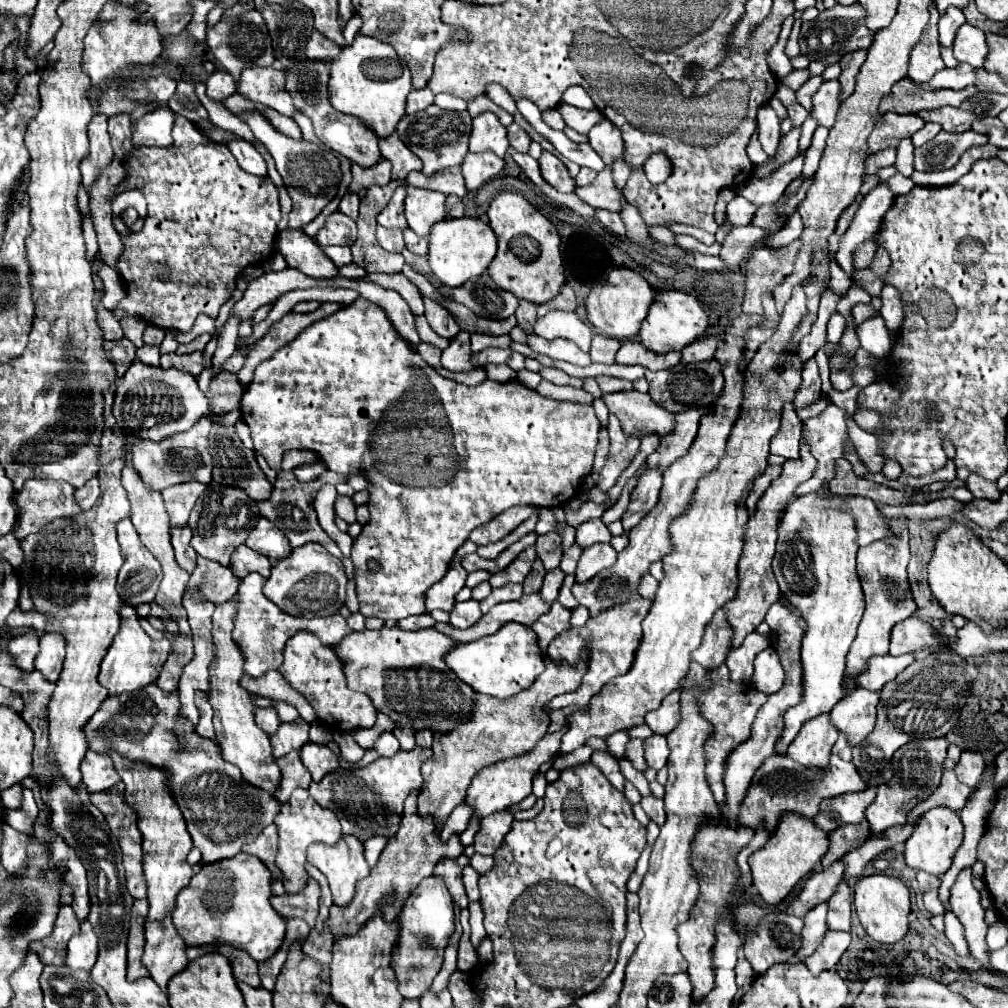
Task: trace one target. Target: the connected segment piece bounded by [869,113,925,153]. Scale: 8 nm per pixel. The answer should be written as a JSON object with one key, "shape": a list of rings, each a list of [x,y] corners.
{"shape":[[[885,113],[869,137],[869,153],[883,151],[883,149],[887,149],[887,145],[897,147],[901,139],[911,137],[923,125],[925,125],[925,121],[921,121],[915,115]]]}

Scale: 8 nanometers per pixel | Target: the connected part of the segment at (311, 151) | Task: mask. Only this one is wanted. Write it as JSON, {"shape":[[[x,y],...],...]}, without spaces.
{"shape":[[[243,113],[239,117],[249,123],[255,137],[267,147],[267,151],[275,159],[275,167],[279,175],[285,181],[285,187],[293,199],[293,209],[289,213],[289,229],[301,229],[303,225],[311,223],[321,213],[321,209],[337,195],[337,189],[341,183],[339,159],[317,143],[295,141],[287,135],[281,135],[269,125],[269,121],[261,113]]]}

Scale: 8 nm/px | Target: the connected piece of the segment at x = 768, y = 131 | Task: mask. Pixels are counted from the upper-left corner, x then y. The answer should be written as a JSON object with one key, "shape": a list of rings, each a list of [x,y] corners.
{"shape":[[[763,105],[759,111],[757,111],[757,133],[759,133],[759,141],[761,141],[761,147],[763,151],[773,157],[777,147],[779,147],[779,139],[781,139],[781,133],[779,133],[779,117],[777,113],[771,109],[771,105]]]}

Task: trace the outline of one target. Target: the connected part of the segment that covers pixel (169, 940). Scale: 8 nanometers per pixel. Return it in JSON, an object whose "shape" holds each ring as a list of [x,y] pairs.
{"shape":[[[171,917],[145,925],[145,951],[143,965],[149,967],[151,979],[165,991],[167,981],[179,973],[187,963],[185,943],[177,935]]]}

